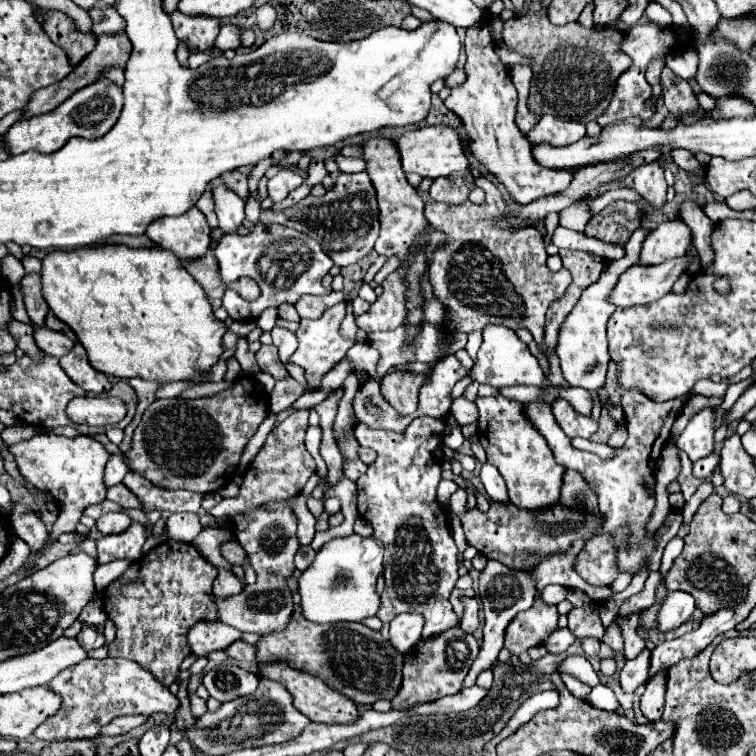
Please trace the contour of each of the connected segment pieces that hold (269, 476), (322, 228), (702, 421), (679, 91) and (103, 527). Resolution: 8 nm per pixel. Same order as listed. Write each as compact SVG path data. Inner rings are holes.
M294 410L286 420L282 420L270 436L266 438L266 444L258 452L258 456L252 460L252 464L246 470L244 482L240 486L240 494L236 498L224 498L218 506L210 510L214 518L226 518L234 516L234 512L240 512L242 508L262 506L274 500L286 500L292 496L298 496L302 488L306 486L308 478L316 474L314 458L308 454L304 446L304 432L308 428L308 410Z
M366 172L360 174L340 174L334 188L328 190L322 198L306 196L292 208L284 212L264 210L260 214L262 222L276 222L300 232L306 232L310 238L322 244L322 250L334 260L336 266L350 266L362 260L372 252L378 238L378 204L376 192Z
M706 408L698 412L686 426L686 430L678 436L676 446L688 454L692 462L708 456L714 450L714 408Z
M664 68L662 72L662 98L672 116L680 116L682 112L684 116L696 114L700 108L690 84L684 78L676 76L670 68Z
M108 512L96 522L96 528L102 534L122 534L124 530L130 528L130 524L132 524L132 520L124 512Z

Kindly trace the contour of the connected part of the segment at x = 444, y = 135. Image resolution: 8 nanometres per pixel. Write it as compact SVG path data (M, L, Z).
M426 126L420 130L410 130L404 132L396 140L396 148L400 152L400 162L404 172L416 172L420 176L428 178L438 178L438 176L448 176L458 170L468 168L468 158L464 154L464 144L460 142L460 136L454 128L450 126Z

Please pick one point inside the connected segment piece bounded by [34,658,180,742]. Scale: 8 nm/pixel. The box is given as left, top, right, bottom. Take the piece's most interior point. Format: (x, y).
(96, 691)

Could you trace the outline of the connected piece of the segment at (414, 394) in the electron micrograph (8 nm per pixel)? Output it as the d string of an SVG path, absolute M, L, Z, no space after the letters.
M392 372L382 378L382 396L386 402L398 412L398 416L408 416L416 412L418 406L418 390L428 376L420 376L410 372Z

